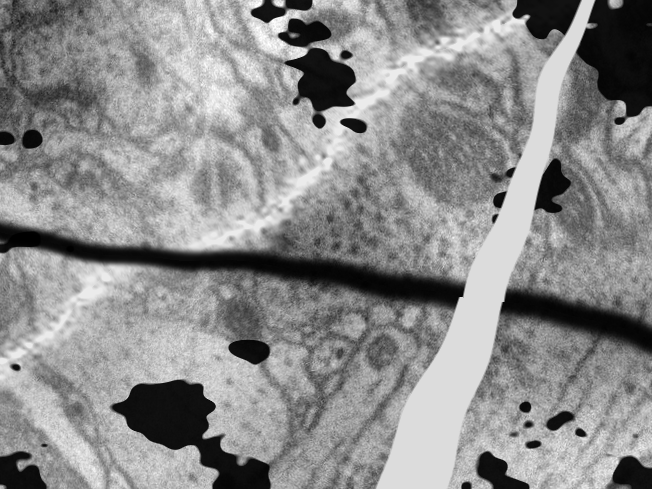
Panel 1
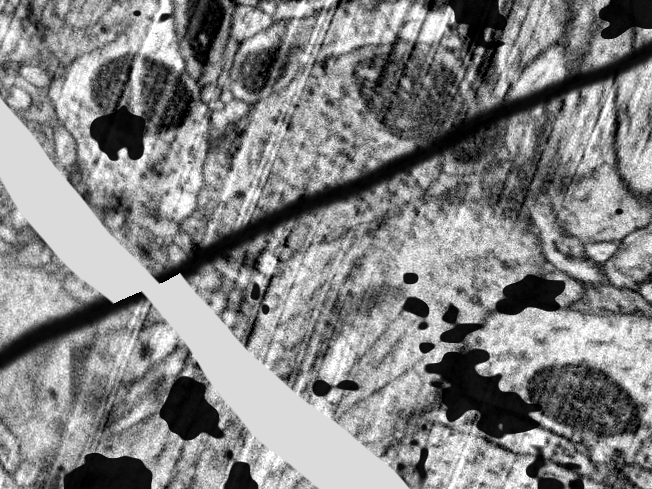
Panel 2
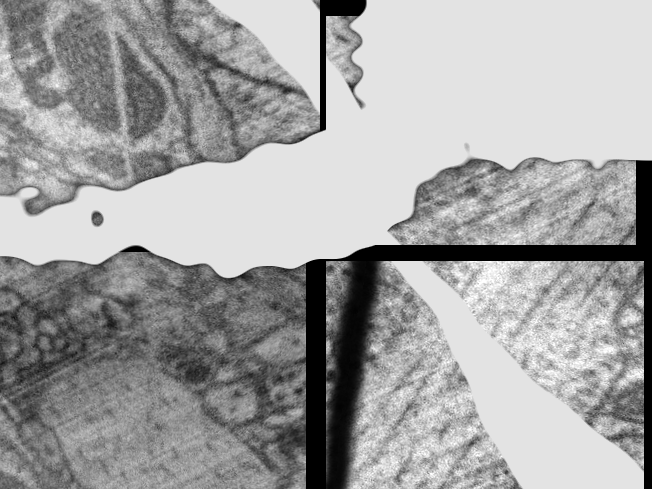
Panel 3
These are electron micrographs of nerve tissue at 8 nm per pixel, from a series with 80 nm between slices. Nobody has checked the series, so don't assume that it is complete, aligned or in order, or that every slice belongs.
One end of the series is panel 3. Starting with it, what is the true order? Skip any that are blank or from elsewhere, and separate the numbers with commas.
3, 1, 2

